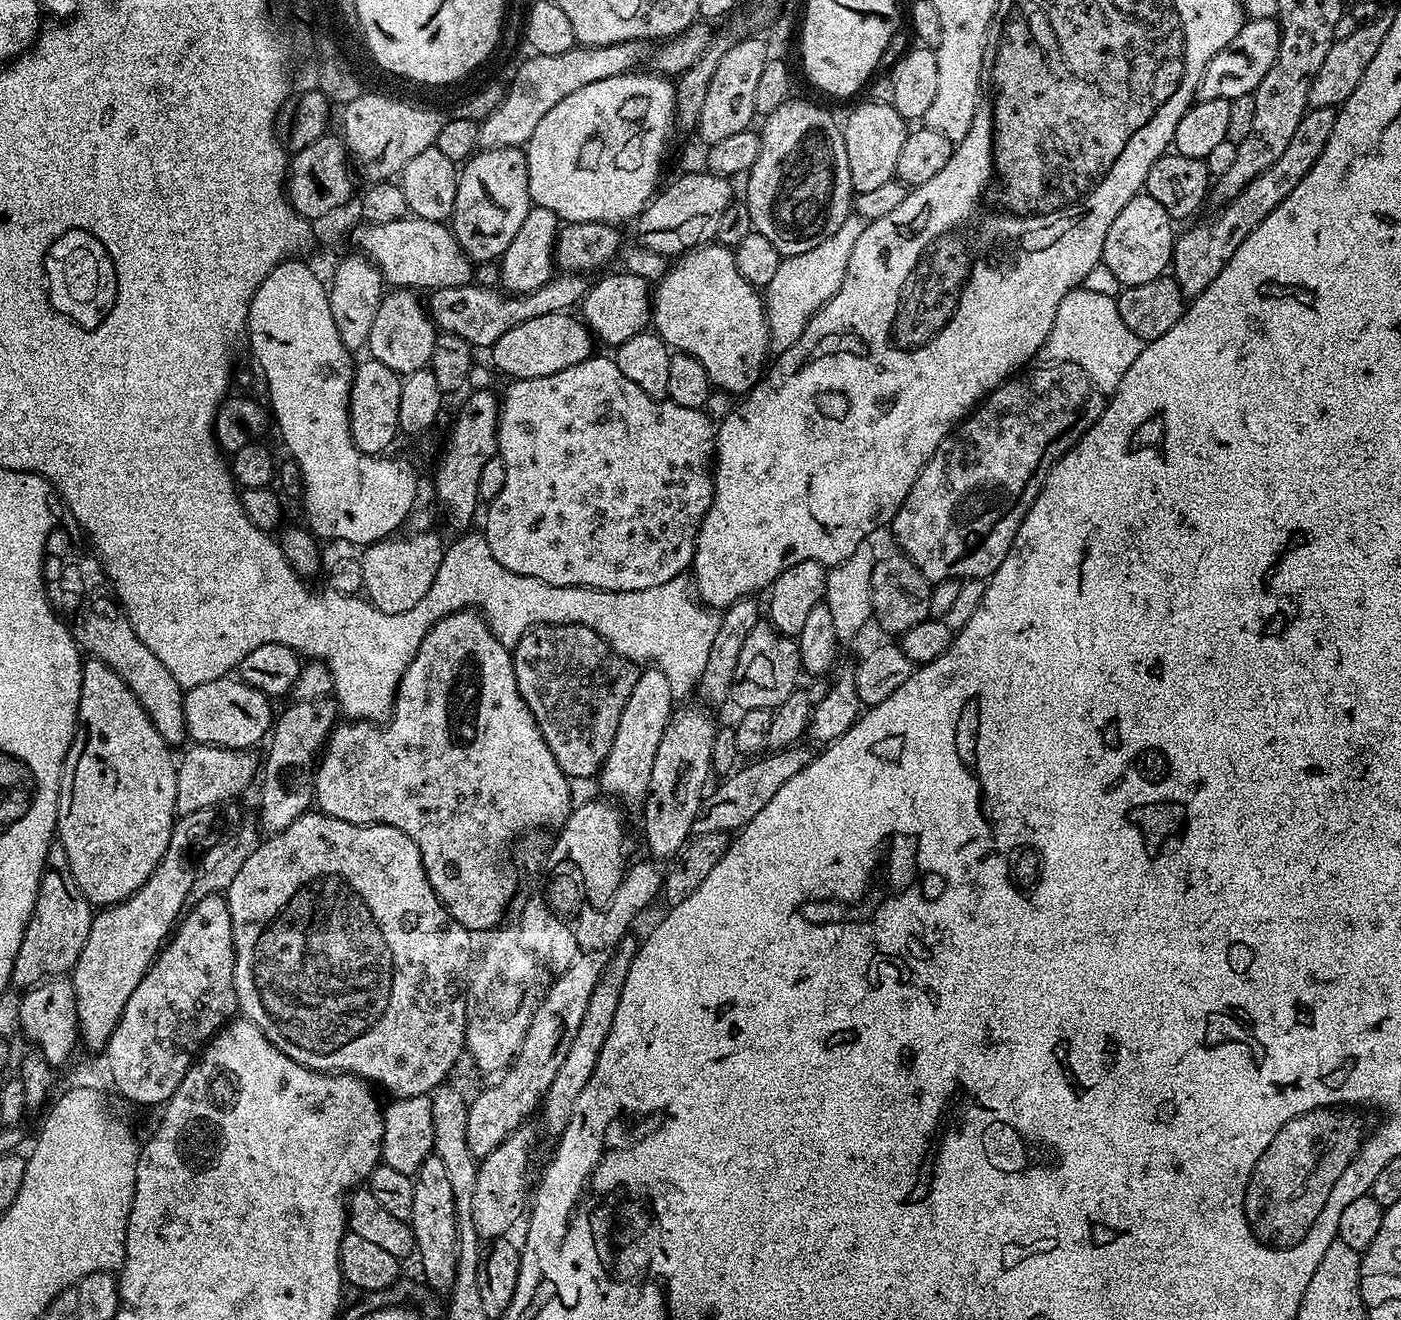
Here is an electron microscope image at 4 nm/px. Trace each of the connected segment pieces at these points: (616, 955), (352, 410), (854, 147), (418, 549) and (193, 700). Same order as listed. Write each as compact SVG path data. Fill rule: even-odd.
M627 934L621 938L617 948L609 958L609 962L603 967L598 977L598 982L595 983L594 990L591 991L590 1002L587 1003L586 1014L582 1017L581 1026L570 1044L569 1053L566 1054L565 1061L559 1067L558 1074L554 1076L554 1080L550 1083L549 1090L543 1098L544 1128L552 1135L552 1138L559 1138L566 1130L566 1126L570 1122L570 1114L574 1110L574 1102L578 1098L582 1086L586 1086L586 1082L590 1082L590 1074L594 1074L594 1066L598 1062L598 1054L602 1050L602 1042L606 1042L606 1034L610 1034L610 1026L614 1022L614 1010L618 1010L618 998L622 994L622 986L626 986L626 974L630 974L630 966L634 962L638 951L638 940L635 940L633 936L632 934Z
M371 358L355 365L352 374L352 389L348 399L348 417L350 418L350 434L354 438L354 446L368 456L379 457L400 432L398 422L398 406L402 399L402 377L399 372L390 370L390 366L382 366L382 362Z
M872 100L869 104L858 105L849 114L848 121L843 121L842 131L853 193L875 190L894 179L898 153L902 151L902 142L906 142L910 124L902 118L902 114L898 114L898 110L894 110L891 102L879 104L878 101Z
M433 531L415 533L410 538L391 536L367 545L361 553L363 591L369 603L383 613L398 614L410 610L433 585L443 556L444 544Z
M229 674L218 678L214 682L202 682L202 686L194 686L184 693L184 717L186 718L186 730L188 740L198 744L209 744L219 748L243 748L245 750L255 749L255 744L260 739L269 735L274 723L273 701L264 693L259 692L254 686L246 681Z

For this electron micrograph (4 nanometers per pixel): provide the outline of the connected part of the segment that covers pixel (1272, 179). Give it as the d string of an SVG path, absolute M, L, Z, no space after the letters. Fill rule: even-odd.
M1312 108L1305 112L1302 122L1298 122L1298 130L1294 130L1294 138L1290 138L1286 151L1278 162L1274 162L1274 166L1250 181L1238 198L1217 211L1220 213L1213 220L1204 220L1175 237L1170 272L1186 298L1201 296L1206 286L1210 286L1210 282L1222 274L1222 266L1234 258L1234 250L1238 250L1238 246L1242 246L1242 242L1254 234L1266 214L1278 207L1288 197L1290 190L1294 190L1294 186L1298 186L1298 182L1310 174L1310 166L1318 162L1322 150L1326 150L1326 142L1330 142L1330 130L1334 130L1336 114L1336 108Z

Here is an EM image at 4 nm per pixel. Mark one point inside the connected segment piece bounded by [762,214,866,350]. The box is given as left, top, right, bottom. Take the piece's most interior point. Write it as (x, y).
(803, 283)

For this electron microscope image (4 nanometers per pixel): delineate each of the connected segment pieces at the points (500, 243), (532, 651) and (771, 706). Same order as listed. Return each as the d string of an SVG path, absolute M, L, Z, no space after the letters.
M523 147L518 148L486 148L468 157L459 169L457 192L453 198L453 212L450 217L452 233L469 260L499 261L504 255L506 246L514 242L514 234L526 219L529 208L533 207L532 195L528 192L528 157Z
M540 624L531 628L522 634L511 654L518 690L530 714L534 714L534 722L546 746L550 746L554 762L558 762L560 769L573 781L595 777L610 754L614 734L618 734L618 718L622 718L626 698L630 698L630 690L634 690L641 669L634 661L616 653L612 645L590 630L590 626L577 624Z
M761 622L750 630L742 654L738 654L738 670L734 670L731 703L737 704L740 710L774 710L792 692L797 691L796 679L802 676L800 666L800 646L793 637L783 636L767 622Z

